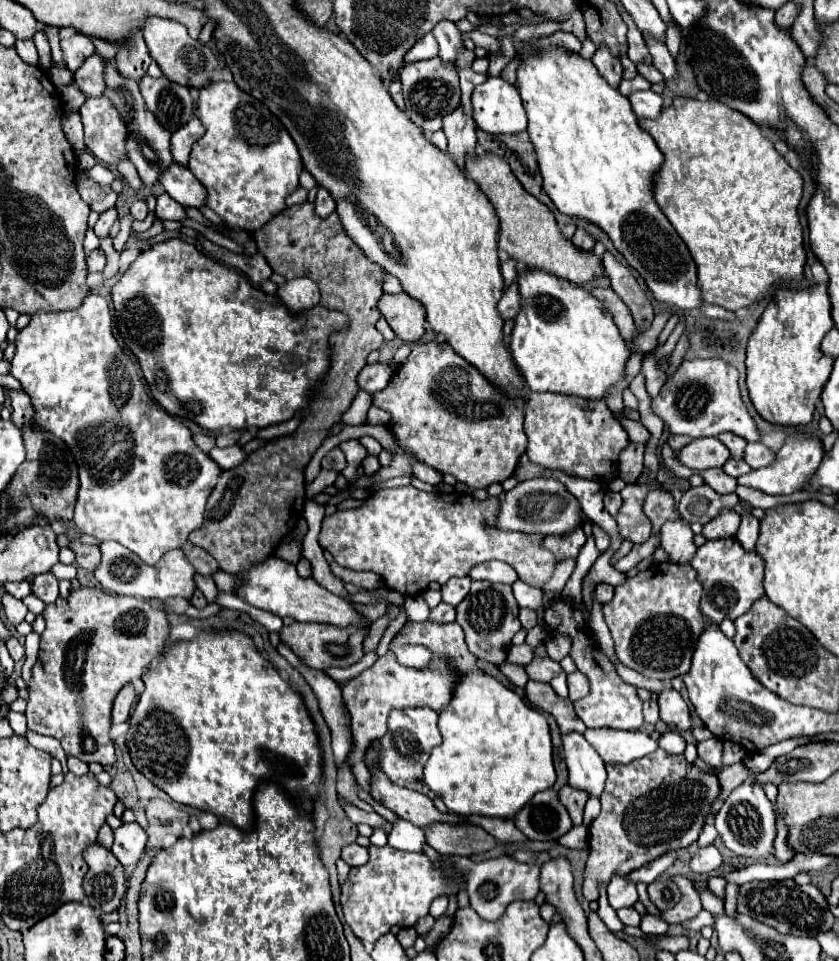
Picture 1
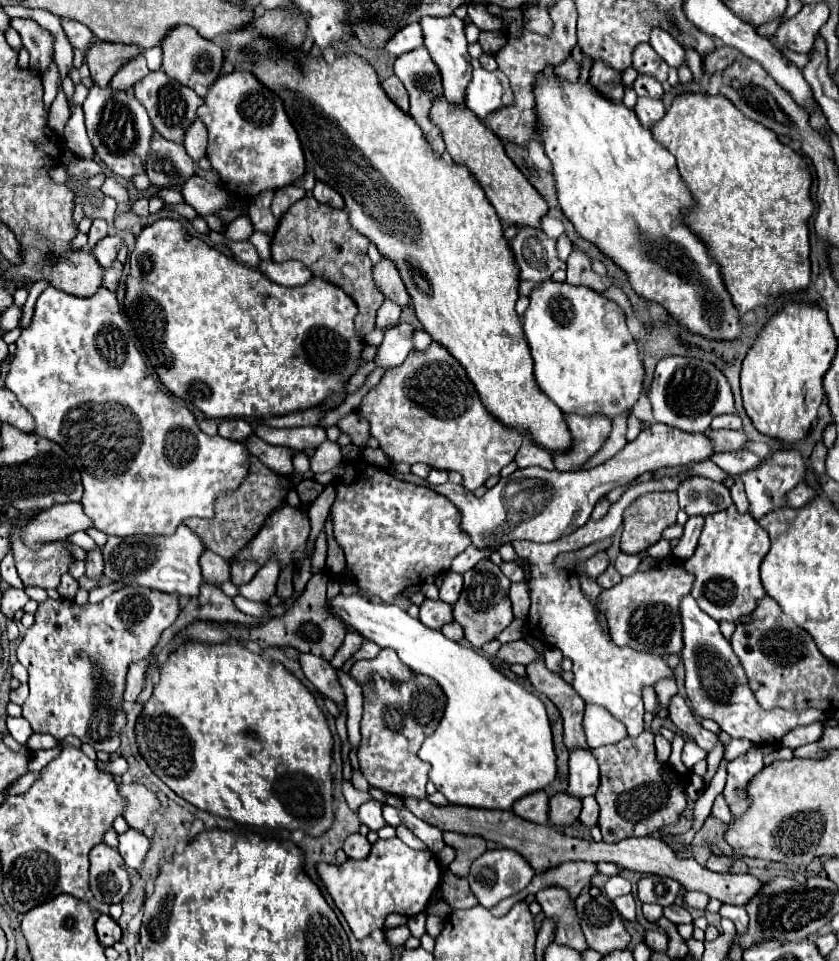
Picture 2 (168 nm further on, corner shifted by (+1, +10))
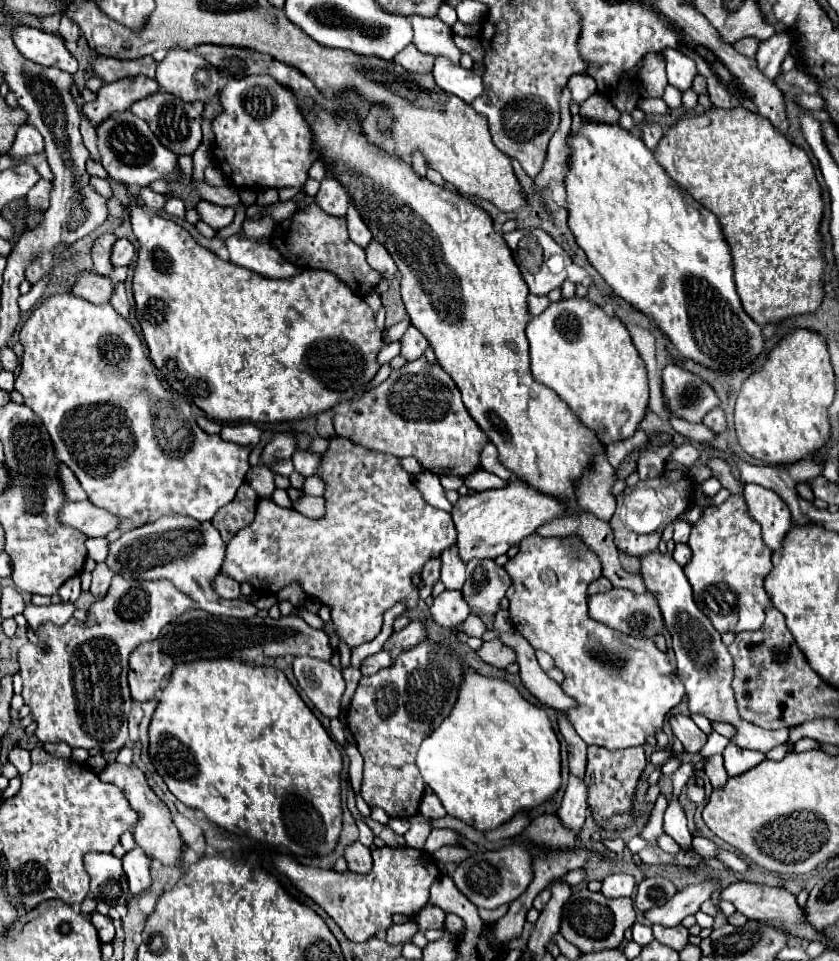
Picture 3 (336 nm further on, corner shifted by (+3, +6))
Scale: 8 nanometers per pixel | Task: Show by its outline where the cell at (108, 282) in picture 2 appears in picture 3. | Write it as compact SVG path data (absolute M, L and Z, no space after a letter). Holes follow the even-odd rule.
M117 282L117 284L115 284L115 292L113 292L113 296L111 296L111 304L113 304L113 308L115 308L123 318L129 316L129 308L131 308L131 306L129 306L129 300L127 300L123 282Z

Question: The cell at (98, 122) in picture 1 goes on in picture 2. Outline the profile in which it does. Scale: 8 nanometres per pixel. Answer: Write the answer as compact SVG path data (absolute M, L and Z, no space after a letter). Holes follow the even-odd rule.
M93 86L83 104L83 110L85 110L87 136L97 156L117 176L125 180L131 180L135 174L143 174L147 164L147 152L151 146L151 136L153 136L153 124L145 108L129 92L117 92L113 88Z

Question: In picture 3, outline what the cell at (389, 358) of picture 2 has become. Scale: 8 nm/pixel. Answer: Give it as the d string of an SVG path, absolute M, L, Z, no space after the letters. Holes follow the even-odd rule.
M409 326L405 336L401 338L401 356L411 362L411 360L417 360L419 356L423 356L425 348L429 346L429 342L425 340L425 336L415 328L415 326Z

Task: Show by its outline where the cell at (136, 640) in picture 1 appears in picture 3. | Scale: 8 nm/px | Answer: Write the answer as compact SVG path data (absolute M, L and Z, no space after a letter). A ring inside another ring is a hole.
M115 576L111 588L105 598L91 604L87 612L87 620L79 622L71 618L63 626L55 626L51 622L43 624L35 634L39 642L27 642L17 652L19 672L23 676L23 700L31 708L31 716L37 724L35 736L45 742L67 742L71 748L99 750L99 752L115 752L121 750L127 736L127 716L131 710L131 696L127 686L127 670L129 670L129 654L143 642L153 642L163 626L173 622L179 614L189 610L193 600L173 588L173 584L165 580L157 582L137 582L123 580Z

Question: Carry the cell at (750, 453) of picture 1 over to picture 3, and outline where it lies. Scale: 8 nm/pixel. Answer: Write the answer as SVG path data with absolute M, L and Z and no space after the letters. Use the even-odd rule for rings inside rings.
M671 416L671 426L675 428L675 432L683 434L691 442L711 444L715 440L715 432L711 432L705 424L685 424L685 420L673 420Z

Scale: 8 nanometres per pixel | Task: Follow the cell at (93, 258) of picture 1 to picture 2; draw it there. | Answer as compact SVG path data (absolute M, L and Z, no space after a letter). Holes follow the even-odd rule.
M105 236L97 246L95 246L95 258L99 260L99 264L103 266L103 268L109 268L115 260L117 260L117 252L119 252L119 248L121 246L125 246L125 242L123 242L123 238L119 238L119 236Z

